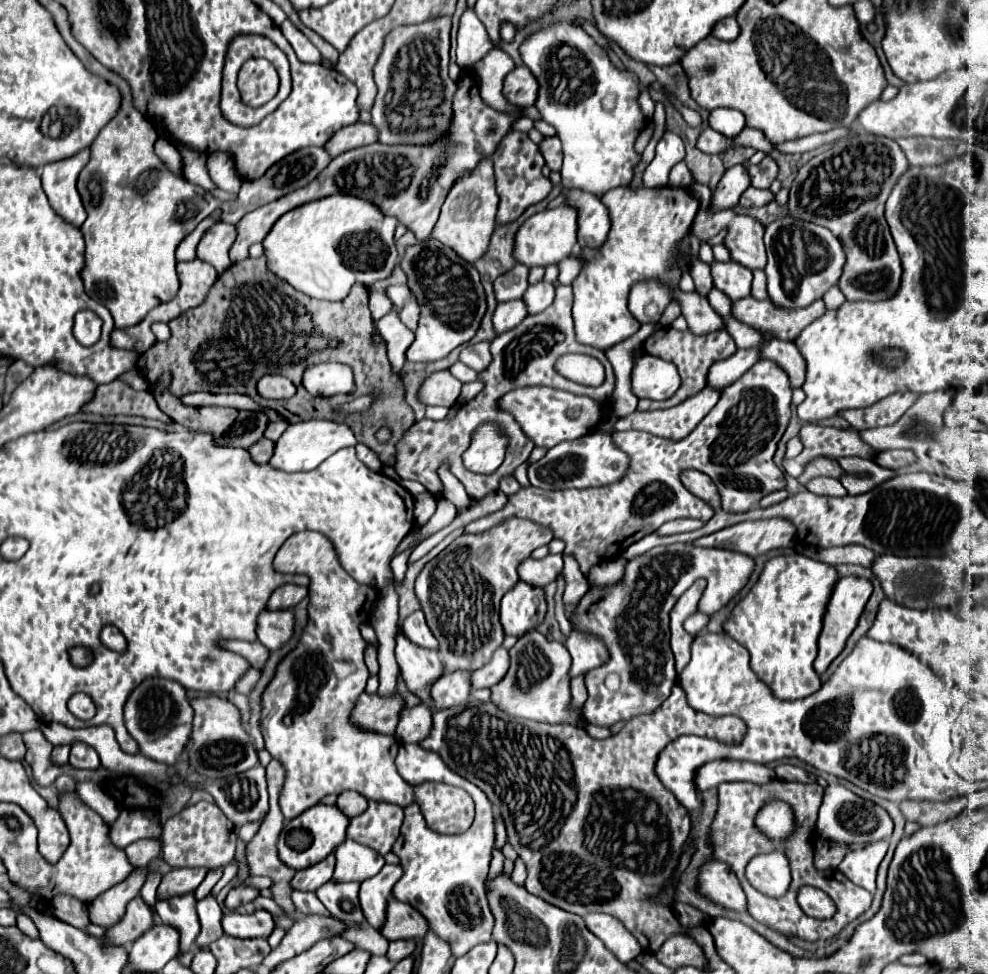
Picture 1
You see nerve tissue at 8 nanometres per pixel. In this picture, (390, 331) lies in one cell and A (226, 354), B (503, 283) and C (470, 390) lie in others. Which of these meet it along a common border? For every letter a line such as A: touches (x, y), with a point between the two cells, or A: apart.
A: touches (391, 366)
B: apart
C: apart

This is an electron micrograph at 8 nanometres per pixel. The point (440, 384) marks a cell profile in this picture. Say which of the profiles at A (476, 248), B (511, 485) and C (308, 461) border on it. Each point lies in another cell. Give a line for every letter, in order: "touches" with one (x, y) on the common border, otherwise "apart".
A: apart
B: apart
C: apart

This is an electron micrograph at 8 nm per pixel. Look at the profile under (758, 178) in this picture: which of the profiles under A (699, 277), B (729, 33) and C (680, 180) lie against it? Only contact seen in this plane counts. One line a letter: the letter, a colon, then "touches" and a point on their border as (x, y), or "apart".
A: apart
B: apart
C: apart

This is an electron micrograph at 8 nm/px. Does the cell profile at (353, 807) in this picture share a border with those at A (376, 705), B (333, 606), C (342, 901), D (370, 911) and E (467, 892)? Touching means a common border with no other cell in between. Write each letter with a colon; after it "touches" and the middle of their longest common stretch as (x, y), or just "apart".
A: apart
B: touches (357, 793)
C: apart
D: apart
E: apart

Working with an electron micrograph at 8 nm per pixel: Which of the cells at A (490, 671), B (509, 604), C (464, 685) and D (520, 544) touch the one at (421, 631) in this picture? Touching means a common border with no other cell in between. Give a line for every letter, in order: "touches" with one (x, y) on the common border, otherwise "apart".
A: apart
B: apart
C: apart
D: touches (430, 629)

